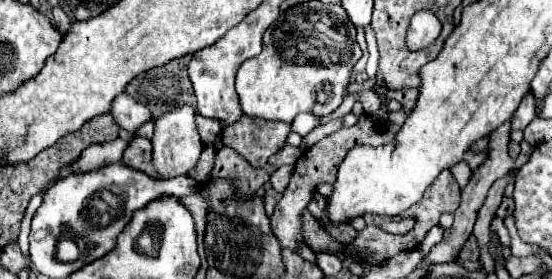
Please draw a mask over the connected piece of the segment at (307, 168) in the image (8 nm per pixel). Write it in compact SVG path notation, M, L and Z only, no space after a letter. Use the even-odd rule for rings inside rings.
M362 114L360 120L352 127L342 127L332 136L325 137L318 144L314 144L312 148L308 148L306 152L302 152L302 156L296 162L296 170L292 172L290 184L284 190L284 196L278 202L278 206L276 206L276 210L274 210L272 218L270 218L272 232L276 234L280 246L286 246L286 248L294 250L304 242L304 238L302 238L302 212L306 210L308 202L312 200L312 196L314 196L314 192L316 192L316 188L320 184L324 184L324 182L334 184L338 166L352 148L360 145L376 147L380 146L380 144L392 144L392 142L394 142L394 134L386 128L384 122L376 120L370 114Z

